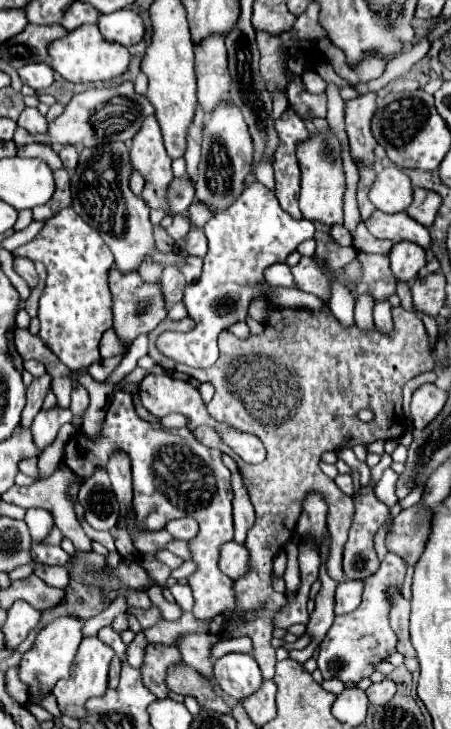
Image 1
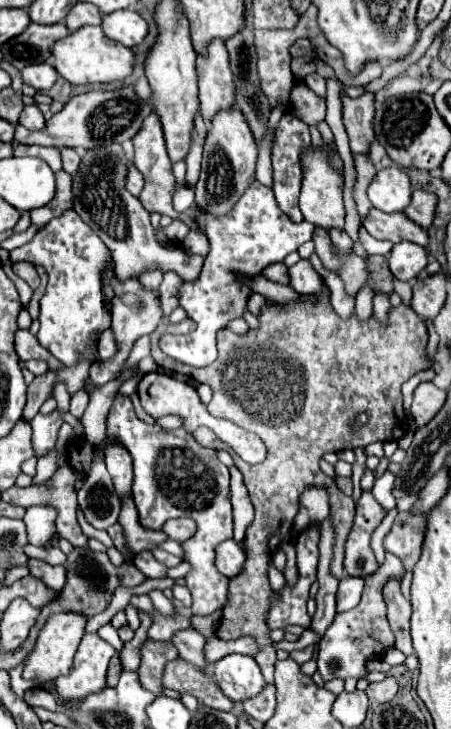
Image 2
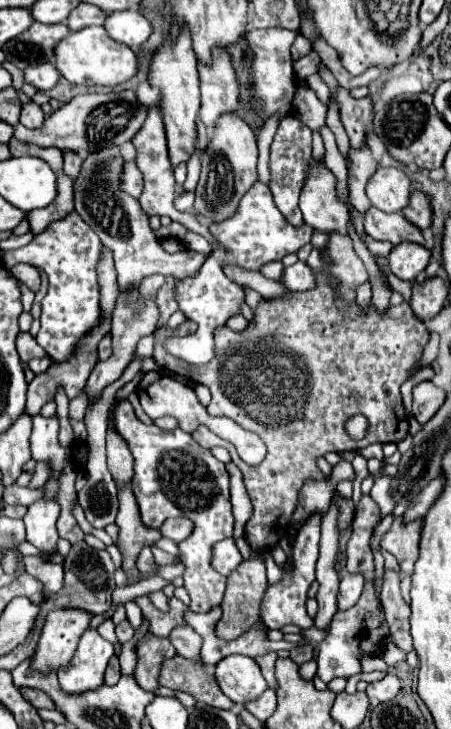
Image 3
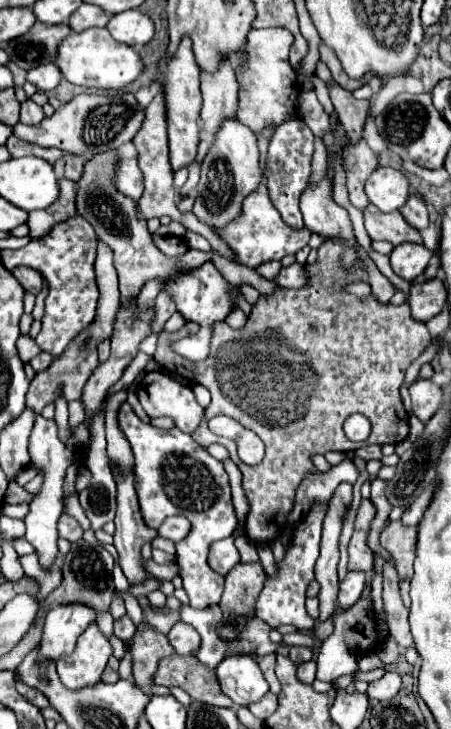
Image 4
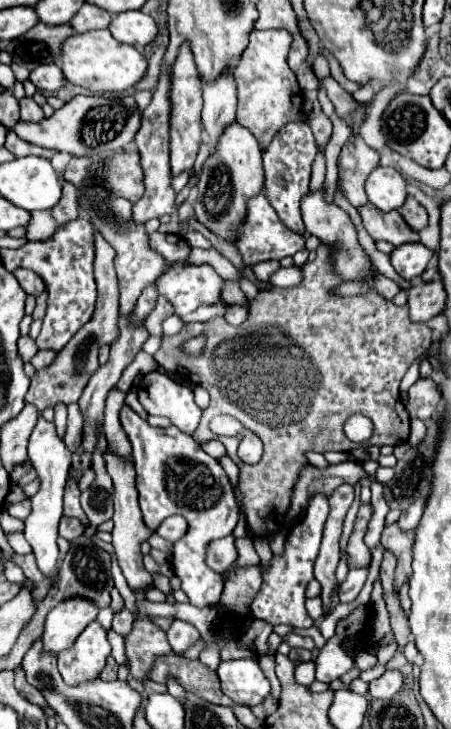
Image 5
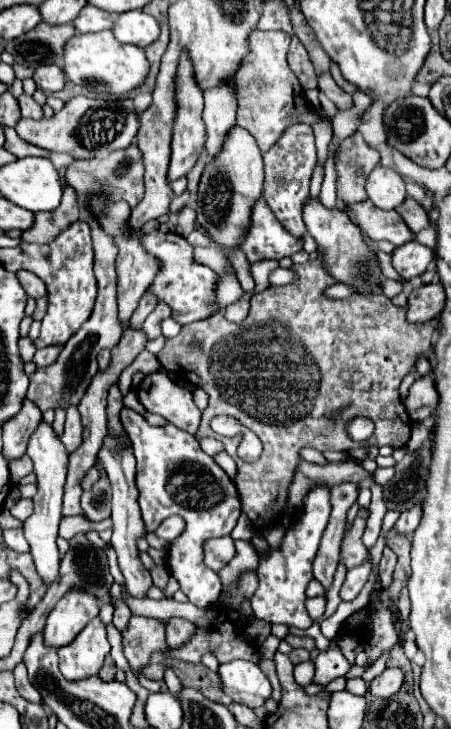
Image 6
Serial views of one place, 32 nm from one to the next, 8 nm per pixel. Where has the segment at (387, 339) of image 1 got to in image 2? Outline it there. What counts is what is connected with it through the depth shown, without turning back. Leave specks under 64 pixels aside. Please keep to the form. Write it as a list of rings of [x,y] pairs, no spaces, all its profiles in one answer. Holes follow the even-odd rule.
[[[324,290],[316,298],[318,298],[318,304],[310,304],[310,302],[294,302],[294,304],[284,304],[284,306],[282,304],[266,304],[262,312],[270,314],[270,322],[260,322],[260,330],[250,330],[250,334],[246,334],[246,336],[236,336],[228,328],[220,330],[218,332],[218,360],[206,368],[192,368],[186,364],[178,364],[176,360],[164,356],[158,348],[158,340],[162,334],[166,334],[166,332],[184,334],[184,332],[192,330],[190,318],[186,318],[180,324],[170,324],[164,320],[150,334],[152,358],[156,364],[160,364],[166,370],[174,370],[174,366],[182,366],[182,368],[178,368],[178,372],[194,378],[196,382],[208,384],[214,390],[208,412],[216,418],[226,418],[226,420],[234,422],[236,426],[258,434],[268,448],[266,460],[252,466],[252,464],[246,464],[228,444],[218,440],[218,436],[210,428],[200,426],[194,432],[194,438],[198,444],[204,444],[206,448],[226,450],[232,456],[234,464],[238,466],[238,470],[244,476],[244,484],[248,488],[250,500],[256,510],[256,518],[250,524],[250,528],[246,530],[246,540],[244,540],[248,560],[244,564],[244,570],[236,578],[230,578],[230,604],[222,610],[222,622],[220,622],[220,628],[216,634],[222,640],[252,636],[260,648],[254,658],[258,660],[258,666],[260,666],[266,682],[274,682],[274,662],[276,662],[276,650],[272,648],[270,626],[268,626],[268,612],[272,599],[275,597],[272,586],[268,582],[268,564],[270,564],[274,552],[280,548],[280,542],[292,530],[302,492],[310,486],[322,486],[330,496],[330,518],[332,518],[332,528],[334,528],[334,558],[332,558],[330,572],[332,572],[332,576],[342,578],[342,574],[344,574],[342,572],[344,542],[348,538],[348,532],[350,532],[352,520],[354,520],[354,500],[338,490],[334,480],[328,478],[320,470],[318,462],[324,452],[334,452],[334,450],[340,452],[344,448],[368,446],[378,440],[382,440],[382,442],[400,440],[408,430],[406,414],[402,410],[400,388],[406,380],[412,378],[412,374],[432,368],[432,362],[434,362],[426,354],[426,344],[428,344],[426,324],[420,316],[416,316],[416,312],[412,308],[408,308],[404,304],[400,304],[398,308],[392,308],[390,324],[380,326],[374,318],[370,322],[358,322],[356,316],[352,316],[350,320],[342,320],[340,316],[336,316],[330,306],[330,290]],[[360,412],[368,412],[370,420],[364,426],[360,426],[358,430],[354,430],[352,424],[356,422],[356,416]]]

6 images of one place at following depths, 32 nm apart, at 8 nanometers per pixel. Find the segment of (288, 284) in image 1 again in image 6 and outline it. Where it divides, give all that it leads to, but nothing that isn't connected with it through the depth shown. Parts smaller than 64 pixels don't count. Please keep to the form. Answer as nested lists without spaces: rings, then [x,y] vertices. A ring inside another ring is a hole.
[[[260,260],[260,262],[254,262],[254,264],[250,266],[252,276],[254,276],[254,280],[256,280],[256,292],[266,290],[266,286],[268,286],[268,276],[270,276],[270,272],[274,272],[276,268],[278,268],[278,262],[276,262],[276,260]]]

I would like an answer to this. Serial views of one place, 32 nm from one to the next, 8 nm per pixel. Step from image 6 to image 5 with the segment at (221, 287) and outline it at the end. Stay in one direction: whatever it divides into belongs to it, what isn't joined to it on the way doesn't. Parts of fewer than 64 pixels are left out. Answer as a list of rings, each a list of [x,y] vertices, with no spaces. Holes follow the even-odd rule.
[[[226,282],[226,286],[224,286],[224,300],[226,300],[228,304],[246,306],[248,302],[246,302],[244,298],[246,298],[246,296],[242,294],[242,290],[240,290],[240,286],[238,286],[236,282]]]

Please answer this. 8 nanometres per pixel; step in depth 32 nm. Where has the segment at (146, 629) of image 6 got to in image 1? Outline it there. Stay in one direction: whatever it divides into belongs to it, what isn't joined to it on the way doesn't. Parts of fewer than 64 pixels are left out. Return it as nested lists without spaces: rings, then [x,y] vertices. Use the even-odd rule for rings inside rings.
[[[148,644],[144,664],[142,664],[142,680],[158,698],[168,698],[166,674],[172,664],[180,664],[180,650],[174,646]]]

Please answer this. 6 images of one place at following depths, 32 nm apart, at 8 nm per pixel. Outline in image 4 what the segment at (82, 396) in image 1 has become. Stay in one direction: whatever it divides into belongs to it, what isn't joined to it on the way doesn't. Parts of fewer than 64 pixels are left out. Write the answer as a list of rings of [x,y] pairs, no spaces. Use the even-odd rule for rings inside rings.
[[[80,400],[70,402],[70,426],[74,428],[82,420],[84,420],[84,404],[80,404]]]

